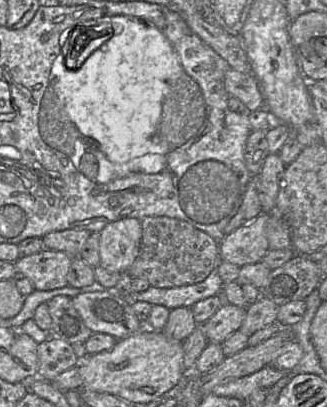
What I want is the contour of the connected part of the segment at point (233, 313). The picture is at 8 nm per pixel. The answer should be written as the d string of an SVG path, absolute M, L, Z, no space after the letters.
M228 303L222 305L201 325L202 331L209 342L222 344L232 333L240 329L245 317L246 308Z

